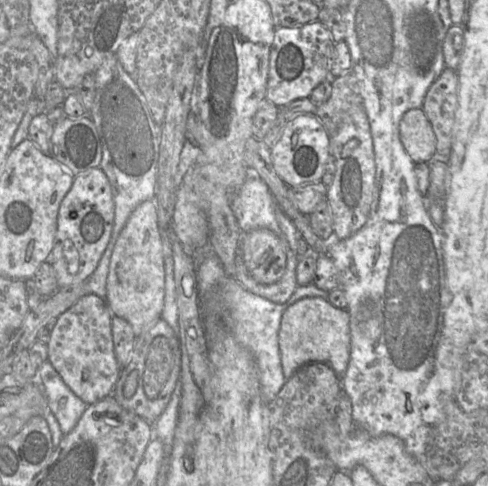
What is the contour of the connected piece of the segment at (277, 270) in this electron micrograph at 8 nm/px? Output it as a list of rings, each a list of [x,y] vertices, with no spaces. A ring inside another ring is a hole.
[[[268,229],[243,232],[240,245],[245,267],[258,283],[275,283],[284,274],[286,252],[274,232]]]

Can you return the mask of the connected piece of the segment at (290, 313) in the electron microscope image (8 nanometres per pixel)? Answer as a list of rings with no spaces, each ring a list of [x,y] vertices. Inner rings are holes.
[[[322,297],[297,300],[283,312],[278,334],[284,376],[289,379],[300,367],[312,362],[329,365],[341,378],[350,360],[350,318],[346,309],[337,309]]]

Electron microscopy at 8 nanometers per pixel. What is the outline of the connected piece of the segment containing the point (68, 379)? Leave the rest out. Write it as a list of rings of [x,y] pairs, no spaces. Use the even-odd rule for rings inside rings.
[[[86,294],[57,318],[47,342],[48,361],[64,383],[87,405],[111,395],[121,373],[114,353],[112,317],[103,298]]]

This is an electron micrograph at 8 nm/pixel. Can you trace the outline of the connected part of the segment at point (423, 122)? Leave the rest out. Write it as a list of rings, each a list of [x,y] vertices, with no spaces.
[[[422,108],[404,113],[399,124],[400,141],[413,162],[428,162],[436,153],[436,137]]]

